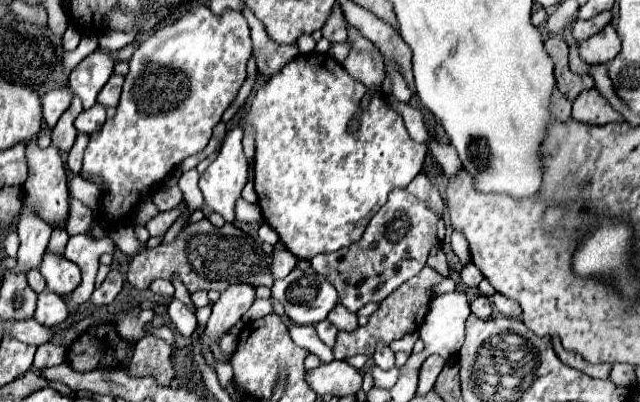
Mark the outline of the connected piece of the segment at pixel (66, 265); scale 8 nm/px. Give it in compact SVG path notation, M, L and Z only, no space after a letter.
M44 254L40 272L46 278L48 290L58 296L70 296L80 286L82 280L78 264L54 254Z

